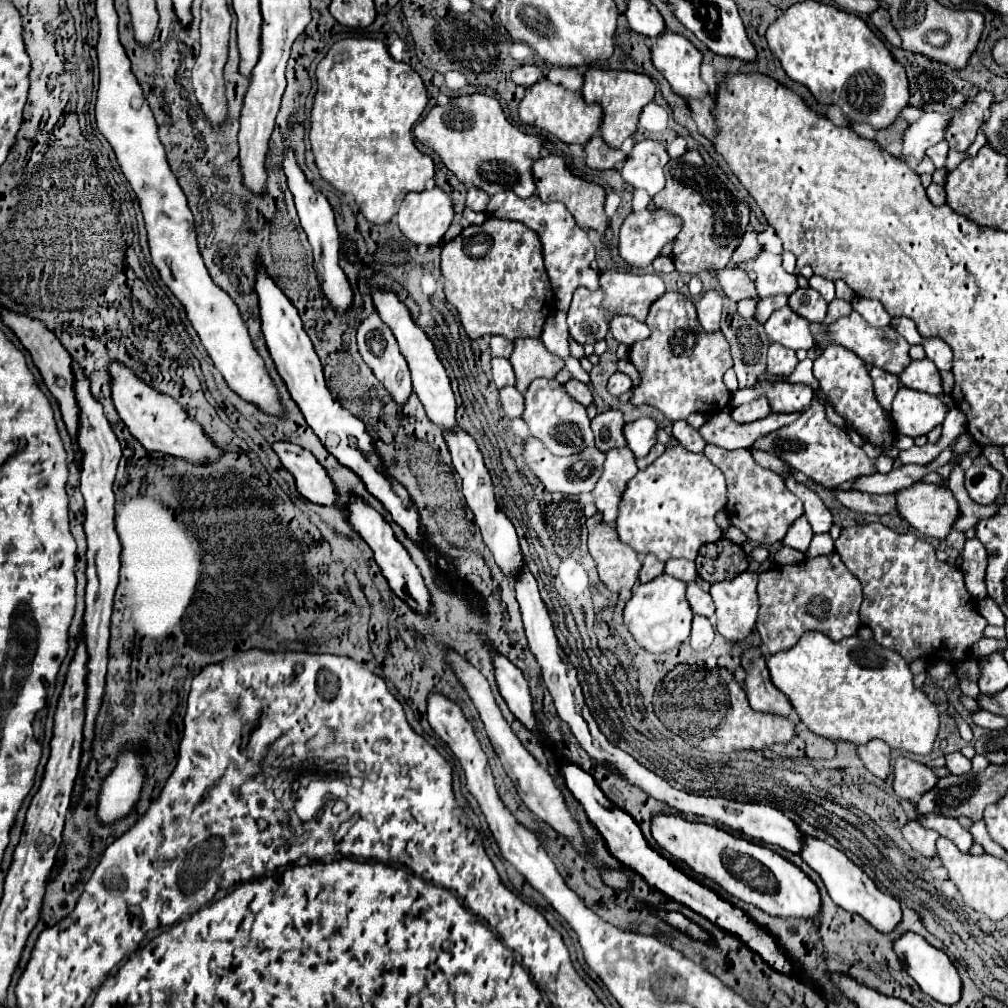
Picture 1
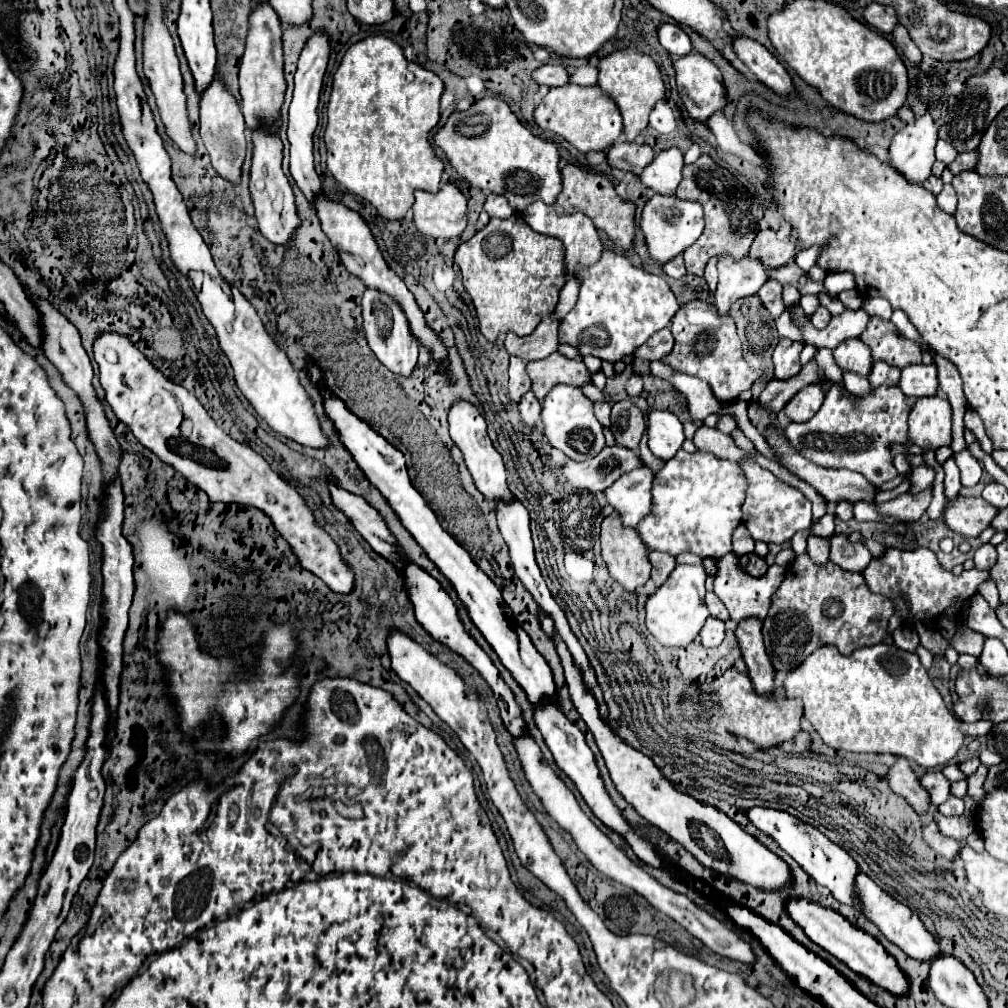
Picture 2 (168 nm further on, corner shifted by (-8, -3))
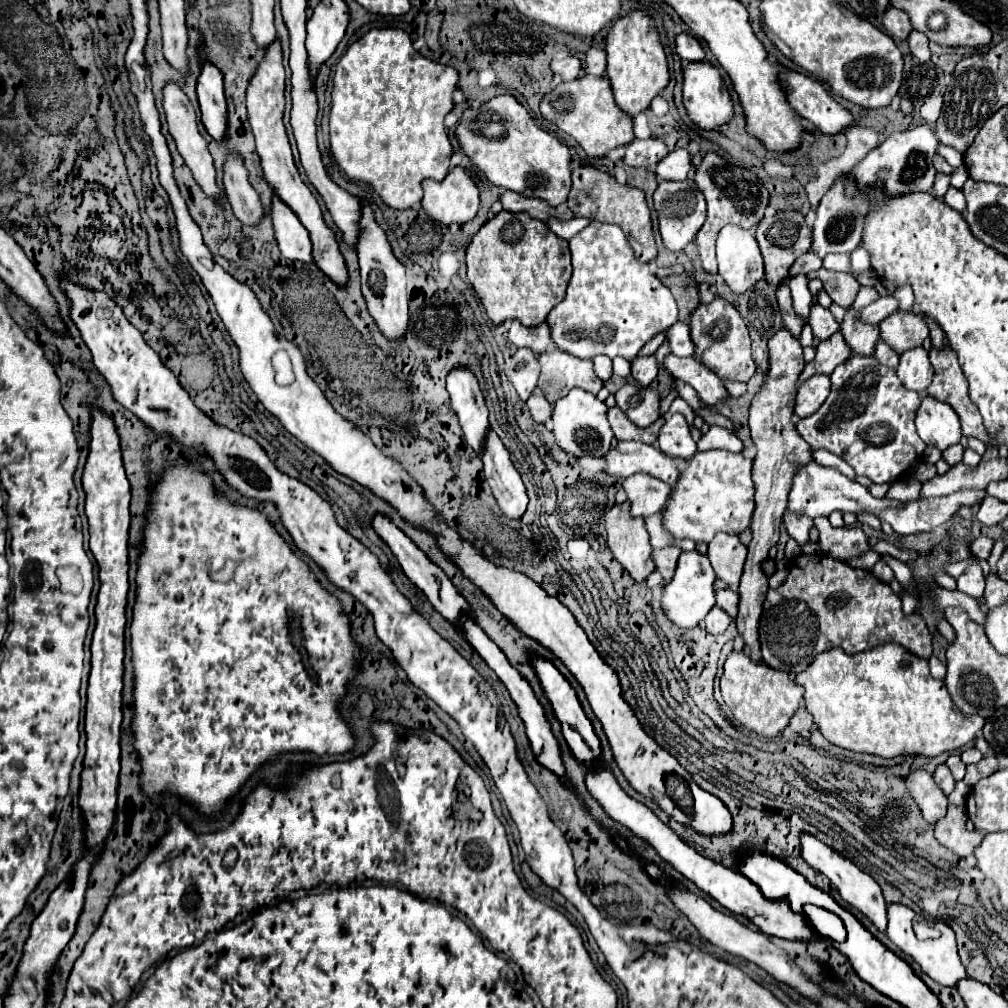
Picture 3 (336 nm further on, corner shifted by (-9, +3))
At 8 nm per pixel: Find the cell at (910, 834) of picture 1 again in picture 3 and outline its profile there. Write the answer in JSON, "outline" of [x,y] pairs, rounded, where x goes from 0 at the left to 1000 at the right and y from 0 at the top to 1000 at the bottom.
{"outline":[[[941,798],[939,808],[926,817],[930,835],[951,849],[965,847],[965,841],[975,833],[973,825],[959,825],[959,812],[957,799]]]}

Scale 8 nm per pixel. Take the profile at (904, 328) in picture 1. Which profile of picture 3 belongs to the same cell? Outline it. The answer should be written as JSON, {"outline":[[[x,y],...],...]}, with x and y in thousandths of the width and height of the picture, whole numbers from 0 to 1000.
{"outline":[[[900,284],[900,286],[890,286],[888,290],[888,296],[890,296],[890,300],[892,300],[892,308],[896,308],[896,310],[900,310],[900,308],[904,308],[906,306],[906,290],[904,290],[904,286]]]}

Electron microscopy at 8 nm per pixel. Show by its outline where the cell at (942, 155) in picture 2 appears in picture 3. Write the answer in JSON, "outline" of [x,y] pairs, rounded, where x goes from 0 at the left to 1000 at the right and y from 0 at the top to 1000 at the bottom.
{"outline":[[[932,143],[932,145],[930,145],[930,153],[936,155],[936,157],[945,165],[945,167],[949,167],[949,165],[955,163],[955,155],[953,155],[951,151],[947,151],[947,147],[941,147],[941,145]]]}

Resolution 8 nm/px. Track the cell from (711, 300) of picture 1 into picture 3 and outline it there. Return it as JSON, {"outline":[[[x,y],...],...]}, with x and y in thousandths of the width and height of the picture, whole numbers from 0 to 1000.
{"outline":[[[719,224],[711,234],[711,260],[713,274],[729,292],[747,288],[753,274],[755,278],[759,276],[757,256],[747,228]]]}

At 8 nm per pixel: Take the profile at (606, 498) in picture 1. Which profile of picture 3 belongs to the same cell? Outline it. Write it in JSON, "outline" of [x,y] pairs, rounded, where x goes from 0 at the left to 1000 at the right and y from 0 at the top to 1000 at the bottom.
{"outline":[[[634,468],[634,472],[624,472],[618,476],[618,486],[626,498],[626,512],[642,514],[660,502],[666,482],[650,476],[650,472]]]}

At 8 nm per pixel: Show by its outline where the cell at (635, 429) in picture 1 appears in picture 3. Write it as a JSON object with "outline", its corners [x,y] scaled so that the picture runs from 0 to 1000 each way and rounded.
{"outline":[[[666,411],[652,435],[654,446],[668,454],[686,454],[691,448],[689,437],[684,431],[684,421],[678,411]]]}

